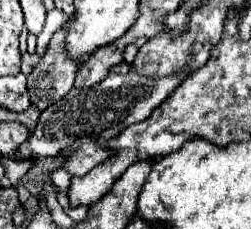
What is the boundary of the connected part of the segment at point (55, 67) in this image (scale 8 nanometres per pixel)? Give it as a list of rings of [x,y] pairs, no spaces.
[[[68,22],[54,32],[46,54],[32,74],[28,74],[28,94],[32,104],[36,104],[40,110],[46,110],[52,102],[60,100],[72,90],[76,72],[82,64],[80,60],[72,62],[68,54],[64,54],[64,34],[68,34]]]

